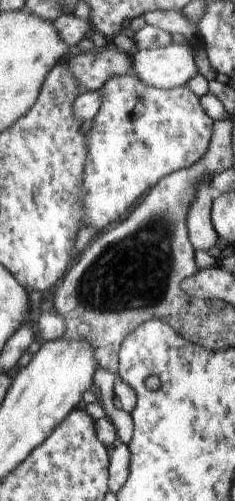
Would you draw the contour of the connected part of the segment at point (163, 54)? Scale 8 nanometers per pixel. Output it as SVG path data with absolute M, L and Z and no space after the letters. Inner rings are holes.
M176 42L159 49L134 50L132 71L139 81L156 88L185 86L198 73L194 50L192 43Z

